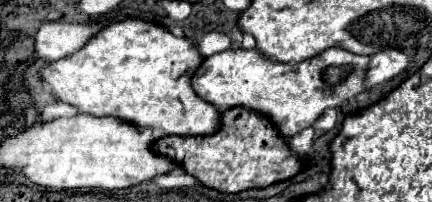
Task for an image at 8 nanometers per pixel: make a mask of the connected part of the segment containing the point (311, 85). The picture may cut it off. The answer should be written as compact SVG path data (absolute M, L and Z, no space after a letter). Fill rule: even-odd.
M328 48L298 64L278 64L254 50L224 50L202 60L192 76L192 90L218 110L242 106L270 118L272 126L290 138L312 126L326 108L342 106L364 90L364 74L370 56L358 56L342 48Z

